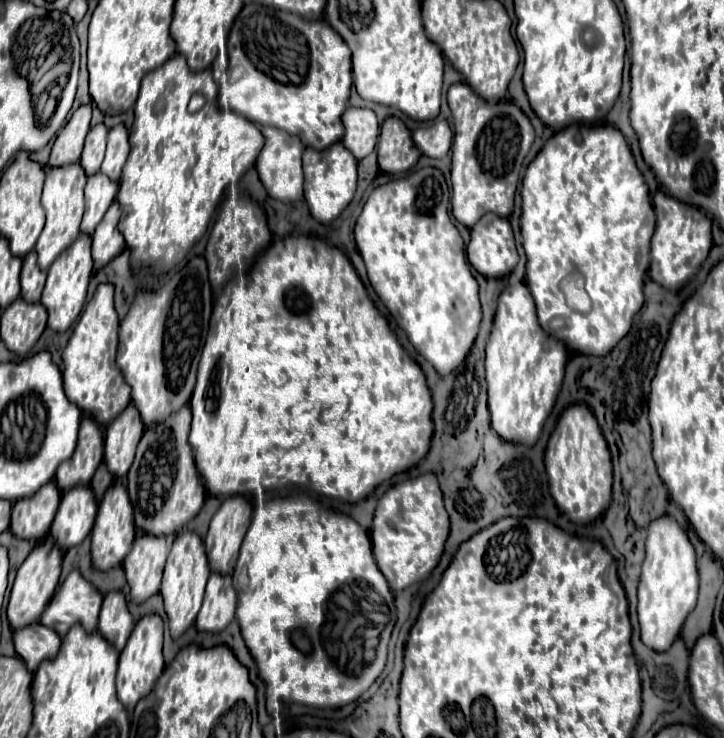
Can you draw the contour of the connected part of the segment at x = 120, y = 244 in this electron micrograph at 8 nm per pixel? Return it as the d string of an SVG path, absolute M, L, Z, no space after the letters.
M117 201L111 203L105 217L97 225L93 233L93 261L95 269L101 269L107 265L115 255L119 255L125 247L123 233L119 231L119 223L123 219L123 209Z

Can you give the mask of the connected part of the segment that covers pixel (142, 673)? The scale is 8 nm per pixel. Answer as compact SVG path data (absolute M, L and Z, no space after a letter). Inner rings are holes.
M149 613L135 623L135 627L119 655L117 697L129 711L135 707L135 701L139 701L141 697L145 697L151 691L151 685L155 685L159 673L163 671L165 661L161 655L161 647L163 647L163 621L157 613Z

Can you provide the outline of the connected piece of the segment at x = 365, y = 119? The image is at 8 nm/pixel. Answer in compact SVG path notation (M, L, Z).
M349 105L343 113L343 125L345 125L345 135L341 143L357 159L367 157L375 149L377 135L379 135L379 123L375 113L367 107Z

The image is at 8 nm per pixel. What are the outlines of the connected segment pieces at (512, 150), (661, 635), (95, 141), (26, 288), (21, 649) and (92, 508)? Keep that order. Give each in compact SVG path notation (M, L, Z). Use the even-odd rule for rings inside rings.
M453 83L449 87L447 103L455 127L451 147L451 205L455 219L465 227L473 227L485 211L509 217L521 165L535 139L527 115L515 105L515 101L485 101L465 83Z
M661 515L647 525L645 537L645 561L639 579L639 625L641 639L647 647L659 651L667 649L671 641L679 635L687 613L697 601L697 569L695 569L695 549L685 535L683 527L671 517Z
M103 123L95 125L89 129L89 135L85 139L85 147L81 153L81 165L87 175L97 173L105 155L105 137L107 137L107 127Z
M35 251L27 253L23 257L23 269L21 269L21 297L25 301L37 303L41 299L45 277L47 273L37 265L37 253Z
M39 621L13 631L15 651L25 659L29 671L35 671L43 659L55 657L55 653L59 651L59 641L61 637L57 635L57 631L41 625Z
M73 487L61 495L61 503L51 525L49 535L59 545L59 549L69 549L79 545L91 531L97 515L97 501L89 487Z

